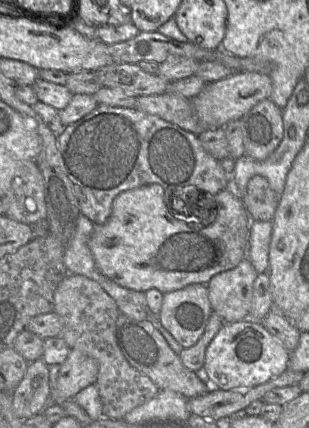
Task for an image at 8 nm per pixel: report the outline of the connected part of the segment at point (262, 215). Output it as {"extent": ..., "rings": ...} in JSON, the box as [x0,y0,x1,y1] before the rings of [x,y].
{"extent":[242,175,279,221],"rings":[[[260,175],[249,180],[242,196],[243,205],[252,221],[272,221],[279,200],[267,179]]]}

